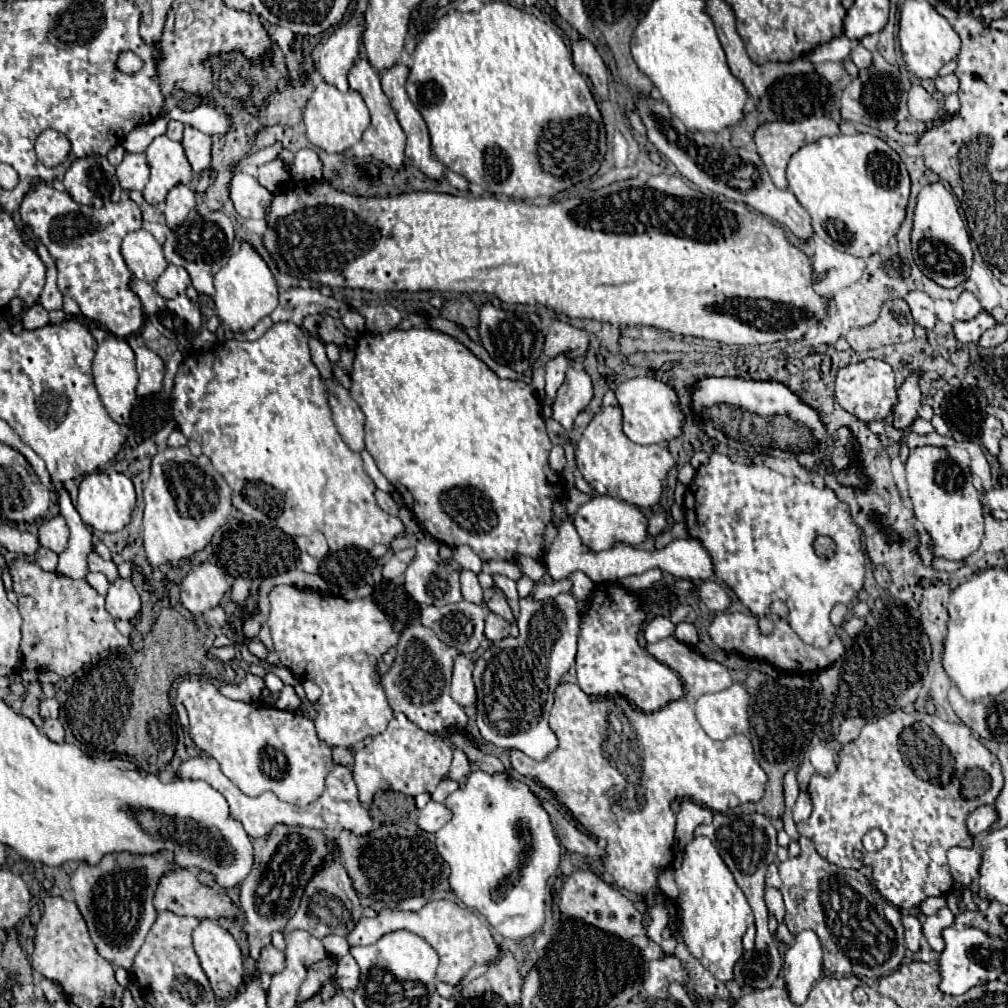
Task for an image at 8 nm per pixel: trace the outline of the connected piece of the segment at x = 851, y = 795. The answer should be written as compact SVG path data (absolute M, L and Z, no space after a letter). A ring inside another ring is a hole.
M895 710L873 724L865 724L859 738L841 748L837 772L833 776L811 776L809 796L813 809L809 820L799 824L799 834L811 838L817 852L839 868L871 866L875 886L887 902L899 908L915 908L921 904L921 900L929 896L945 896L945 892L953 888L953 878L947 866L947 850L953 846L973 846L973 838L965 828L965 820L975 808L993 804L1001 788L1003 774L999 760L977 738L973 738L965 724L945 722L937 716L921 712L905 714L903 710ZM967 768L983 768L991 776L991 788L987 794L971 802L963 800L959 790L953 788L953 774L957 774L959 780ZM873 828L879 828L887 836L887 844L869 856L867 850L863 850L861 838ZM855 850L863 854L861 860L853 856Z

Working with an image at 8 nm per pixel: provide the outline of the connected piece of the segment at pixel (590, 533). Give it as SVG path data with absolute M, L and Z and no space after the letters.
M595 496L583 506L573 516L573 524L581 536L581 542L591 550L591 552L603 552L613 548L615 544L629 544L629 546L639 546L647 538L647 518L631 504L617 500L613 496Z

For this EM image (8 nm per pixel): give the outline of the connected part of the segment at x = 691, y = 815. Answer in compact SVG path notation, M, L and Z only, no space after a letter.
M681 800L679 812L677 812L677 828L675 828L675 842L685 846L689 842L689 836L693 836L695 828L699 824L709 824L713 818L713 812L693 800Z

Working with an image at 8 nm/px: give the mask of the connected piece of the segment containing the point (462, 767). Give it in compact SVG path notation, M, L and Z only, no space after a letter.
M455 750L455 752L453 752L451 768L449 768L449 772L447 772L447 778L459 782L459 780L463 780L463 778L469 774L469 770L471 770L471 766L469 766L467 756L465 756L461 750Z

